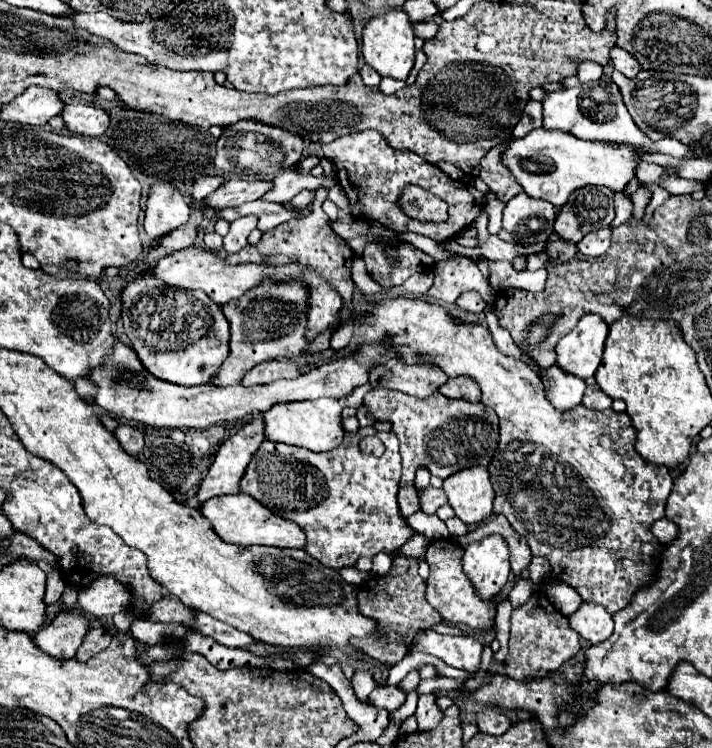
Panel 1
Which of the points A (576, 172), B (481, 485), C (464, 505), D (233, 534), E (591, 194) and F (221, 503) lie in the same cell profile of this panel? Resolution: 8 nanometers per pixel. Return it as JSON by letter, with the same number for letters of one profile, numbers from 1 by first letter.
{"A":1,"B":2,"C":2,"D":3,"E":4,"F":3}

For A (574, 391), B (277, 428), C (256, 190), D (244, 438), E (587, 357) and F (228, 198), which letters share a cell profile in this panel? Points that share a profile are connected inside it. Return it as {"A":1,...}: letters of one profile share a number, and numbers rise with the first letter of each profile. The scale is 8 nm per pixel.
{"A":1,"B":2,"C":3,"D":4,"E":5,"F":3}

